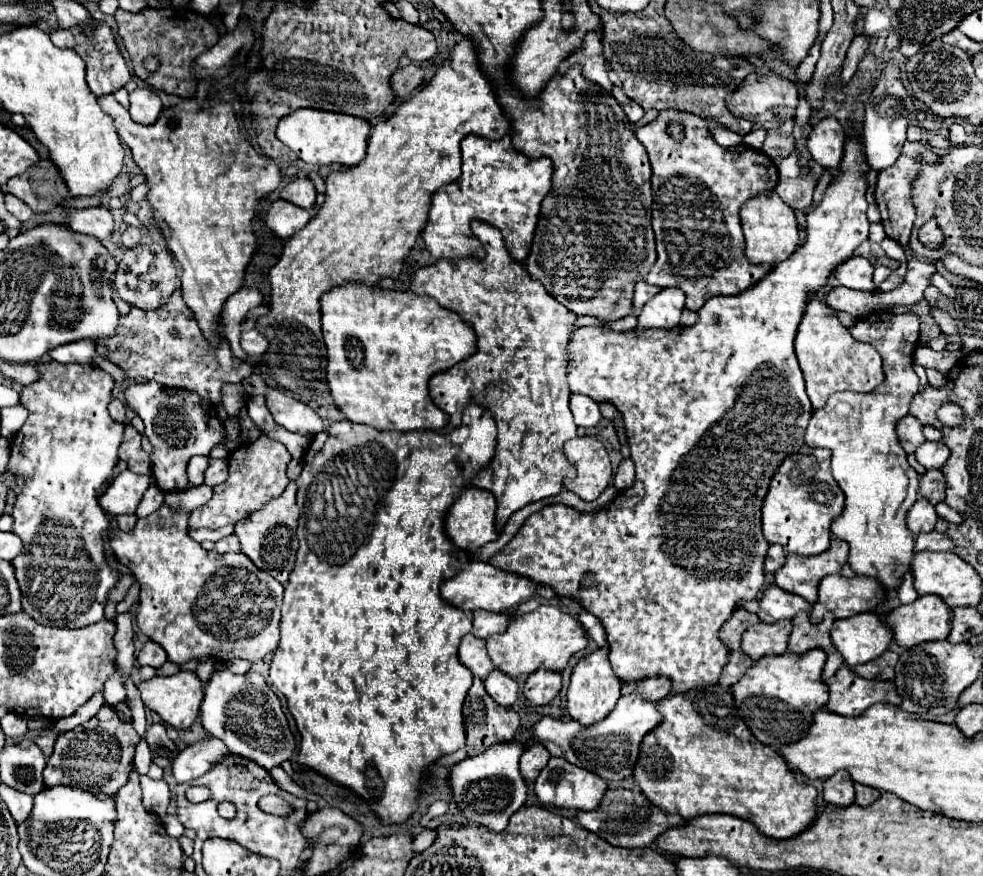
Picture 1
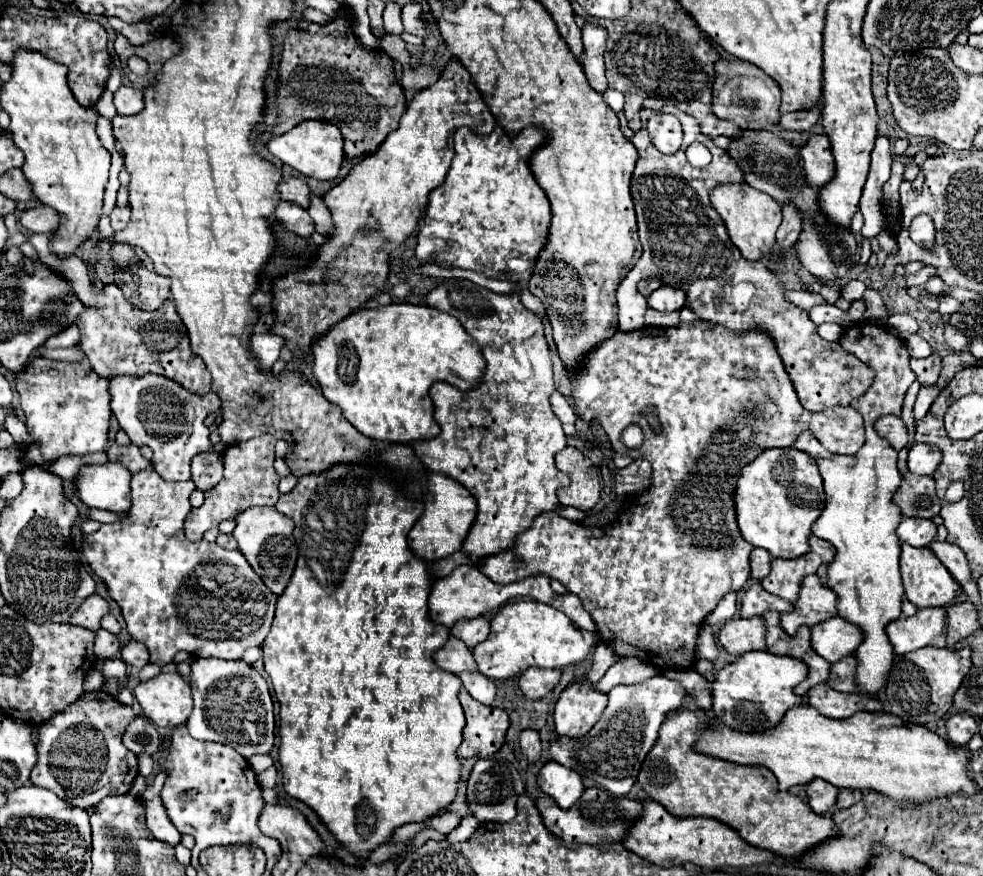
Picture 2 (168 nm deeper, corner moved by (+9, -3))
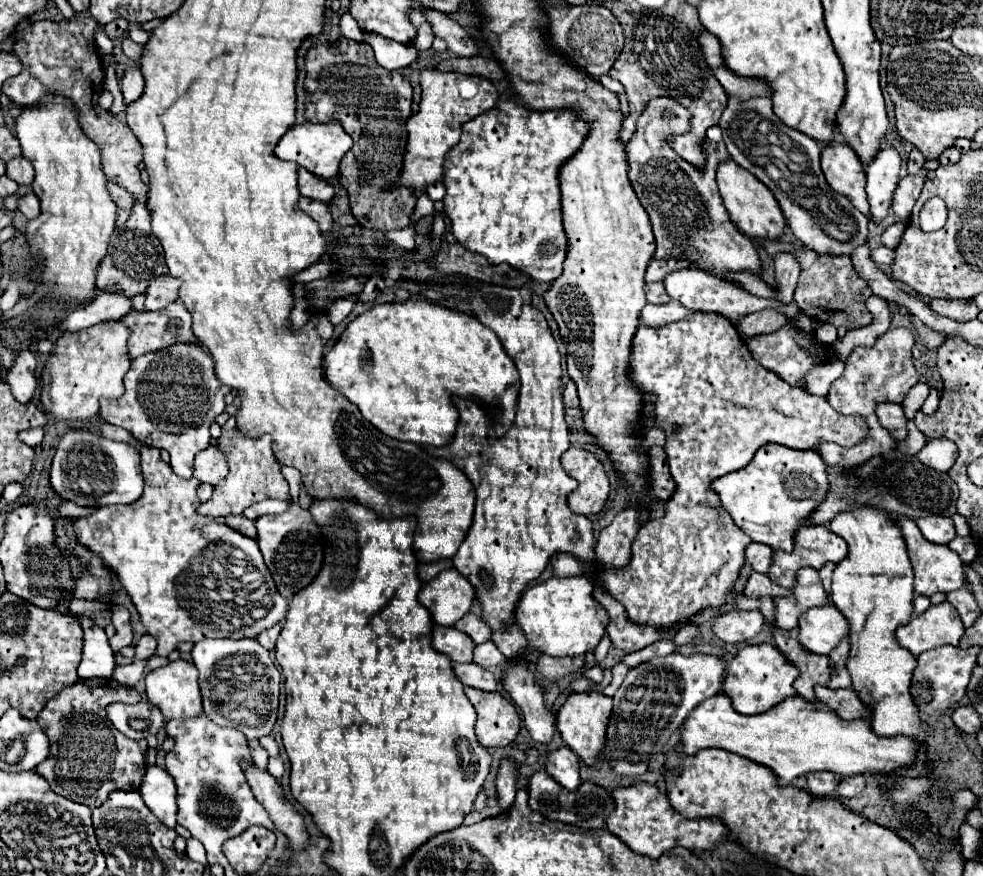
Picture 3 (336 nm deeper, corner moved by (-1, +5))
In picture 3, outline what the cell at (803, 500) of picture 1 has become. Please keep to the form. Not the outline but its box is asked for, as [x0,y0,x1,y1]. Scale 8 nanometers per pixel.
[712,443,830,553]

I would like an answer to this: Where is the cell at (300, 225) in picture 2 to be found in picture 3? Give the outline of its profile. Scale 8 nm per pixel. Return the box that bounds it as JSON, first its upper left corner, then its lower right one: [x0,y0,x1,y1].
[298,197,332,233]

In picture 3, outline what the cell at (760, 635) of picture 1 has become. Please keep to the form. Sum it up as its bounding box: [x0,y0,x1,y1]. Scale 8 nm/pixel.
[714,609,764,643]

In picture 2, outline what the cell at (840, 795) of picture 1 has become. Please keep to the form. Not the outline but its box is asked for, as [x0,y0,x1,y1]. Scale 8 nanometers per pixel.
[806,779,838,815]

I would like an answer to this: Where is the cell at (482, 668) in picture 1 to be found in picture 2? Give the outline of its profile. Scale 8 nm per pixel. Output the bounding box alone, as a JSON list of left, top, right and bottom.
[434,637,476,673]

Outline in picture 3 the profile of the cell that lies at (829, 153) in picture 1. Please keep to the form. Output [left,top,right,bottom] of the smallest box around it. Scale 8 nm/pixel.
[820,143,870,215]

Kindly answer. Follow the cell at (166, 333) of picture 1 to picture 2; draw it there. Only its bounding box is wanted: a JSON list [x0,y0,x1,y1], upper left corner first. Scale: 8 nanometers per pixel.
[20,234,210,395]

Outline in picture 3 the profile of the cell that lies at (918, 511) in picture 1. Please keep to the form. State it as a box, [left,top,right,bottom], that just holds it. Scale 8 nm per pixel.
[916,517,956,545]

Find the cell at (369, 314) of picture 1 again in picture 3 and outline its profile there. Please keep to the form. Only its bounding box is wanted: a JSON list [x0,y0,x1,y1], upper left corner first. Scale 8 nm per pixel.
[324,301,518,445]

